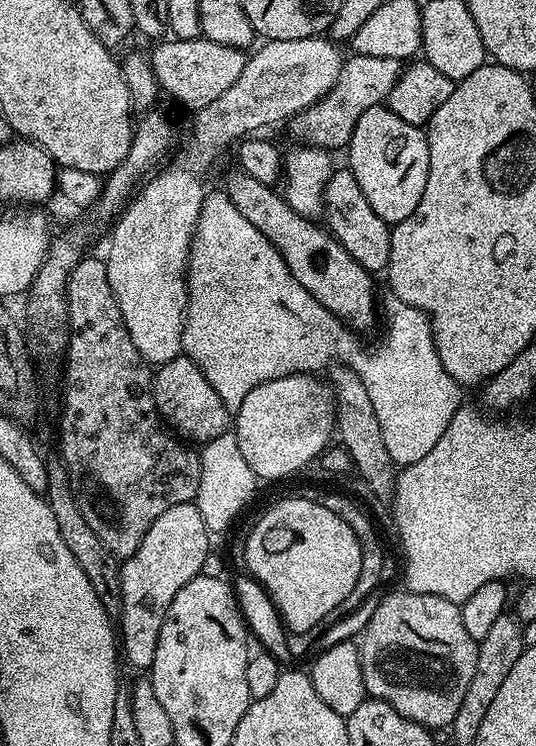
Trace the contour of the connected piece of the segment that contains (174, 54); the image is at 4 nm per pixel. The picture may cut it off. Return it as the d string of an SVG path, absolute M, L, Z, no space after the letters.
M164 38L153 52L150 52L154 78L160 84L161 93L165 97L177 100L184 108L195 110L210 106L214 98L219 98L234 82L246 66L248 56L245 49L234 46L218 46L218 42L206 39L177 40Z

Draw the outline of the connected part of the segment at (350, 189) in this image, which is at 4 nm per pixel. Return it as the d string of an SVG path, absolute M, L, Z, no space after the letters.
M347 170L333 171L326 182L324 191L323 219L326 227L352 258L361 264L367 272L383 273L390 262L390 238L392 228L366 202L366 194L362 194L362 186L358 186L358 178Z

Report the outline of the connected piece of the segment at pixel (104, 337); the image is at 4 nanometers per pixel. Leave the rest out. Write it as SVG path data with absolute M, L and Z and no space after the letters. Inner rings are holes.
M85 258L74 266L68 279L68 322L72 333L68 338L68 351L62 364L64 367L64 405L60 408L60 432L64 437L60 440L60 452L64 455L62 460L68 469L77 506L80 507L87 525L94 530L94 534L101 539L113 555L117 558L127 558L130 554L134 554L134 550L138 550L138 546L142 546L142 538L146 538L146 530L154 526L154 518L158 518L158 514L166 514L170 506L190 504L195 501L202 478L200 454L195 447L189 446L177 433L169 429L164 422L164 417L156 408L156 400L152 396L153 369L148 361L142 358L142 354L138 354L138 346L134 346L134 341L130 339L130 330L126 330L126 322L122 322L122 310L118 310L114 290L110 290L108 266L103 259Z

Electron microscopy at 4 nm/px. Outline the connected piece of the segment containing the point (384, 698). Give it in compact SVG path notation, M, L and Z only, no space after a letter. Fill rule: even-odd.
M399 591L390 593L373 610L358 639L364 691L371 699L394 706L402 718L410 718L429 730L447 729L454 722L454 714L458 714L458 706L462 706L470 678L474 678L478 666L478 642L466 634L459 604L430 594Z

